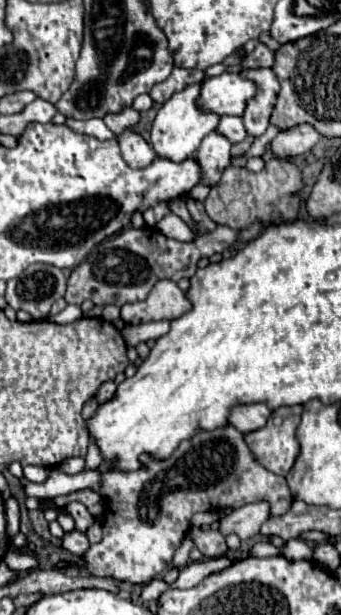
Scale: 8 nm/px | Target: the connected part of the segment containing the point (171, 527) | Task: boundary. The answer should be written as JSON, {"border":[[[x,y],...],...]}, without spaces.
{"border":[[[233,425],[197,431],[191,439],[181,441],[171,457],[155,459],[143,453],[139,463],[141,467],[135,471],[83,469],[81,473],[69,475],[61,469],[53,469],[43,483],[21,479],[23,491],[29,497],[43,499],[71,493],[71,489],[93,489],[107,499],[101,521],[103,539],[91,545],[81,557],[87,573],[95,577],[149,583],[163,575],[189,529],[191,515],[197,511],[217,511],[223,507],[237,509],[257,499],[265,499],[271,503],[271,515],[283,515],[293,501],[285,477],[263,469],[253,459],[243,433]]]}

